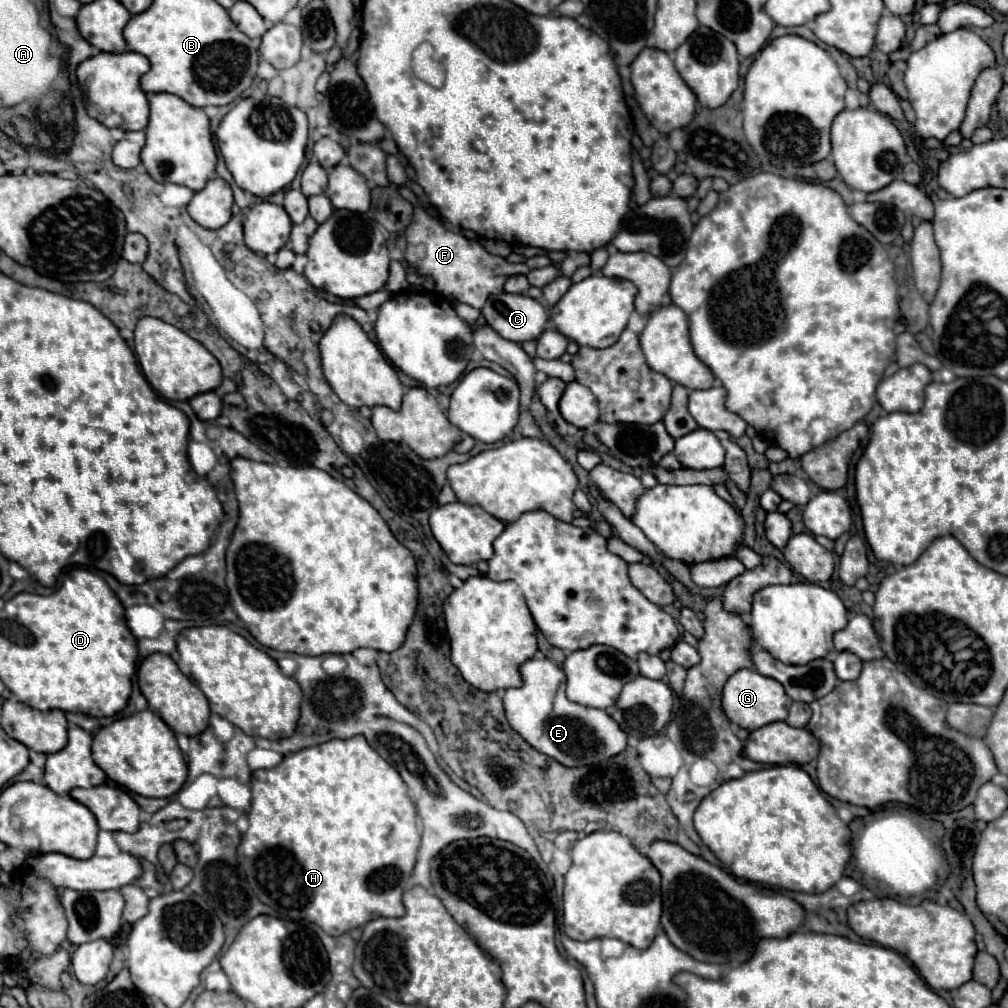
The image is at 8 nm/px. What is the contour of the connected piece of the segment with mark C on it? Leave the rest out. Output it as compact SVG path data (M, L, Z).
M508 292L492 294L482 308L482 316L502 338L518 344L536 340L548 322L548 310L538 300Z

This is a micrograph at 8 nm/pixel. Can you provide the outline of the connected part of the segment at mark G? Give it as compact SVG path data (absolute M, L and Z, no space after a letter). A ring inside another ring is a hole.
M750 668L738 670L724 684L722 708L728 716L728 720L736 722L738 726L742 726L750 732L756 730L756 728L762 728L770 722L784 720L788 716L788 704L790 704L790 698L786 696L784 686L778 680L766 678L766 676L762 676L762 674L758 674L756 670L750 670Z

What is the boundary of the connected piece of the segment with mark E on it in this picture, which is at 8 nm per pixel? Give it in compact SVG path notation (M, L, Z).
M530 658L520 666L520 676L520 688L504 690L504 710L510 726L538 752L564 766L588 766L600 764L626 748L628 736L606 710L580 706L566 698L566 676L558 664L548 658Z

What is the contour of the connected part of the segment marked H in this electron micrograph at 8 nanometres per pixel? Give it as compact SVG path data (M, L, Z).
M354 736L348 740L328 740L320 746L304 748L300 752L286 754L284 760L270 768L270 770L254 770L252 772L252 808L248 812L248 830L242 834L242 840L238 844L238 862L246 872L246 880L258 900L272 910L278 912L278 916L288 918L288 920L308 920L318 924L326 934L330 936L340 936L352 928L358 928L366 924L368 920L380 918L380 916L392 916L398 918L404 914L402 906L402 892L410 880L410 874L416 864L416 854L420 846L420 828L418 828L418 816L414 810L414 804L408 796L408 786L402 782L400 774L384 760L378 756L378 752L366 742L362 736Z

